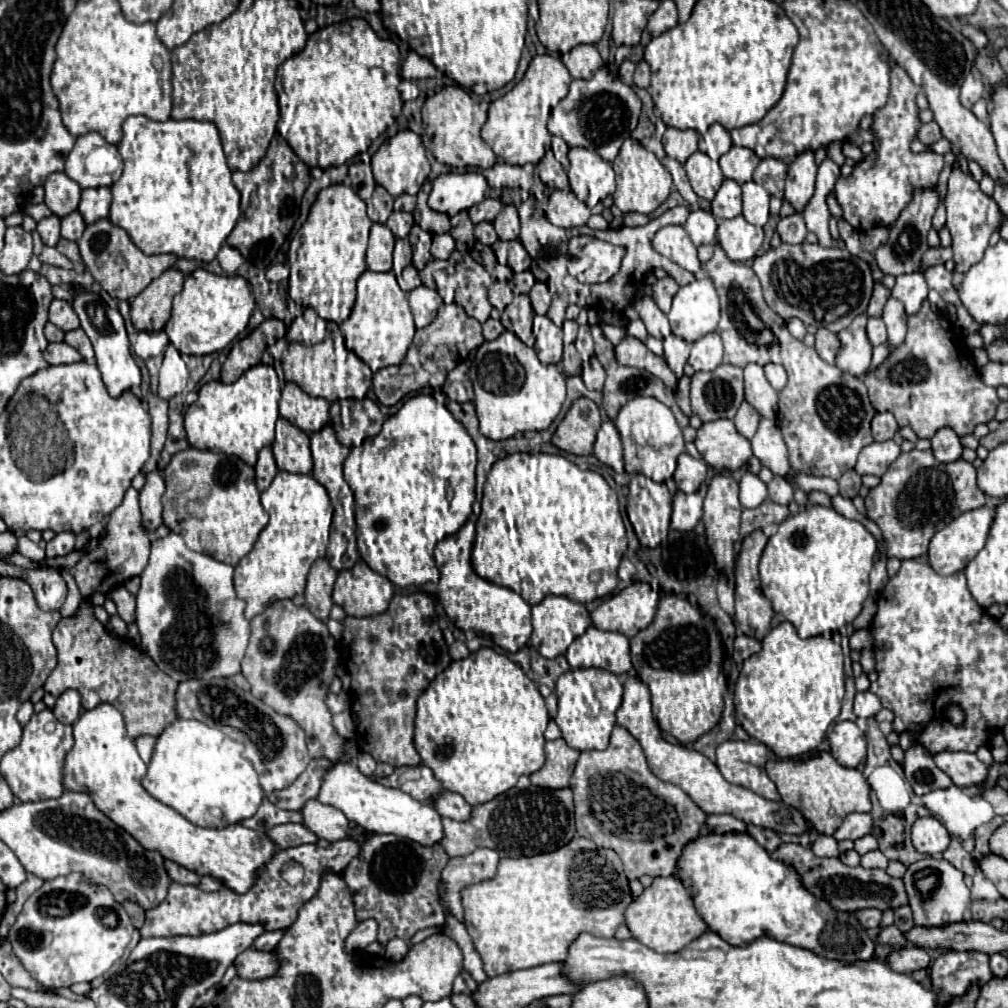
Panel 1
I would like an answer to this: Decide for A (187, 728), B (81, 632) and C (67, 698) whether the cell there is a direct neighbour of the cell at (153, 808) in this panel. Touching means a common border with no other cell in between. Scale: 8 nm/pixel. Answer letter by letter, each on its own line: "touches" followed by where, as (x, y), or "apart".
A: touches (176, 810)
B: touches (118, 711)
C: touches (78, 717)

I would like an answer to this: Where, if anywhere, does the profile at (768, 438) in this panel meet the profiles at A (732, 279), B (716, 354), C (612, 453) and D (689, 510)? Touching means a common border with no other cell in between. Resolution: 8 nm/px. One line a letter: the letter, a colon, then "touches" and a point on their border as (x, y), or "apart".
A: touches (785, 447)
B: apart
C: apart
D: apart

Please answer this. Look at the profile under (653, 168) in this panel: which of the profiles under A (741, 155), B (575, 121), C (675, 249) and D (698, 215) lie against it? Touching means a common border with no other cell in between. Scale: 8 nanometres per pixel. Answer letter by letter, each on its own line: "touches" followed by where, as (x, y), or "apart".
A: apart
B: touches (619, 149)
C: apart
D: apart

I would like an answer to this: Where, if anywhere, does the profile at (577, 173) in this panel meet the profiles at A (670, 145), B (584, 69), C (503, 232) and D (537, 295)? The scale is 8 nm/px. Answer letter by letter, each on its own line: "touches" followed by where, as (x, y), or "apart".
A: apart
B: apart
C: apart
D: apart

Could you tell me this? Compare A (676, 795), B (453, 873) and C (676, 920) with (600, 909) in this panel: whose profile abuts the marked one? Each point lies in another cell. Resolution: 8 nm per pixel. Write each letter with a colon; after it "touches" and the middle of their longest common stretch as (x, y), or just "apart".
A: touches (607, 848)
B: touches (476, 884)
C: touches (626, 909)

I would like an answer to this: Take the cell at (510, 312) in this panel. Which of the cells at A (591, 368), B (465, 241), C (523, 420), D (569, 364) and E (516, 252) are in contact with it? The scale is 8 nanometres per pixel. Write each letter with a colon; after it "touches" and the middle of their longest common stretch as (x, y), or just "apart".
A: apart
B: apart
C: touches (518, 338)
D: apart
E: apart

